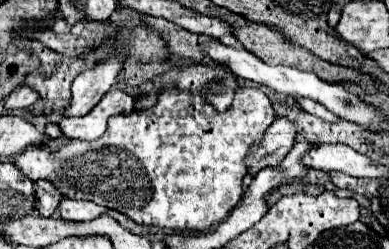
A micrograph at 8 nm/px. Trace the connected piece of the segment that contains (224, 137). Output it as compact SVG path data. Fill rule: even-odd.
M174 89L170 93L162 93L152 109L132 111L130 115L114 115L100 139L50 139L48 149L26 149L16 159L16 165L32 181L48 177L64 197L88 199L108 209L116 209L140 225L156 225L176 231L204 231L224 221L238 205L242 197L242 179L248 173L246 157L254 145L260 145L264 131L274 119L276 111L272 101L260 89L238 89L234 103L224 113L218 113L198 95Z

